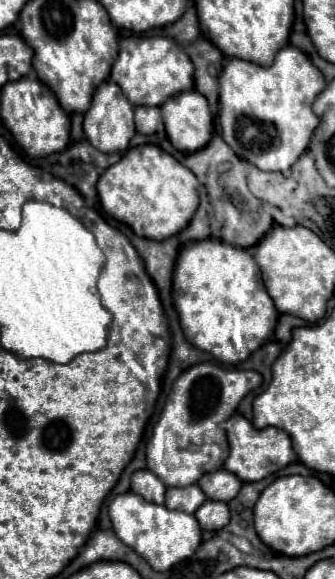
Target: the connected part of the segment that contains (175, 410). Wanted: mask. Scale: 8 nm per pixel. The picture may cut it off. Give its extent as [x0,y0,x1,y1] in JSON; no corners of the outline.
[146,362,262,486]

